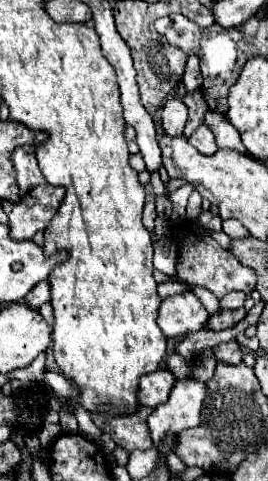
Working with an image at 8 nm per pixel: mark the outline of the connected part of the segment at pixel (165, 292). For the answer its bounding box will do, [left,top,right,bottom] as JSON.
[157,280,184,299]

